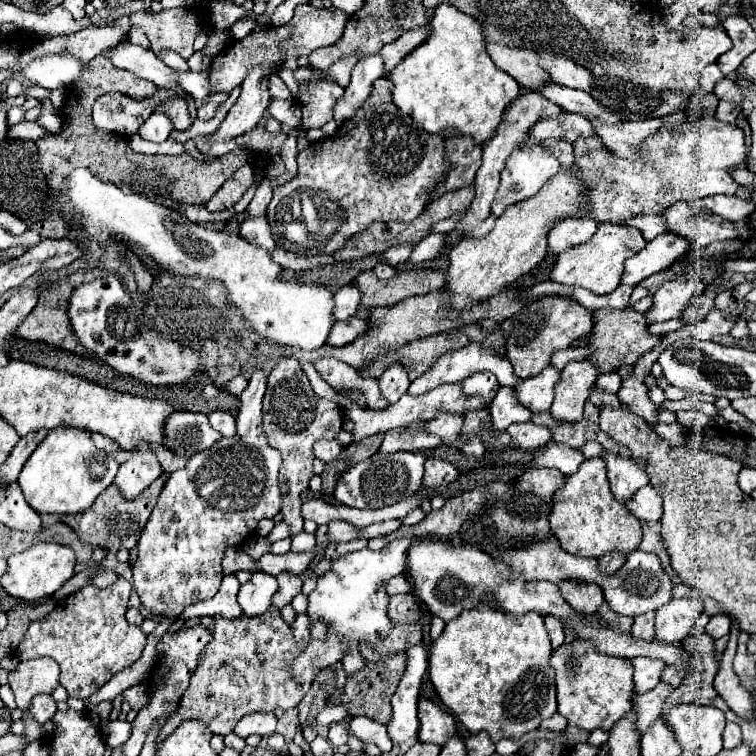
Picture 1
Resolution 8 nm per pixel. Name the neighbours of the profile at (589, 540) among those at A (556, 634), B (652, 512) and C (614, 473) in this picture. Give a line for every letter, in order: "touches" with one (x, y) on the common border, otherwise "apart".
A: apart
B: touches (633, 513)
C: touches (612, 491)

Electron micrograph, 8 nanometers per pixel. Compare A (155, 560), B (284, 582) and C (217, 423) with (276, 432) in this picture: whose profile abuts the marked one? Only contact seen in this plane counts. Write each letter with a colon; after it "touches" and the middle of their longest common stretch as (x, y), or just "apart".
A: touches (270, 445)
B: apart
C: apart

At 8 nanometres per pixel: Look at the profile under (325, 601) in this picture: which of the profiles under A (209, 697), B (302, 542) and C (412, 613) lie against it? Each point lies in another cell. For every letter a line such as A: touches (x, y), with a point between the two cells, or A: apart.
A: touches (339, 637)
B: apart
C: touches (386, 609)

